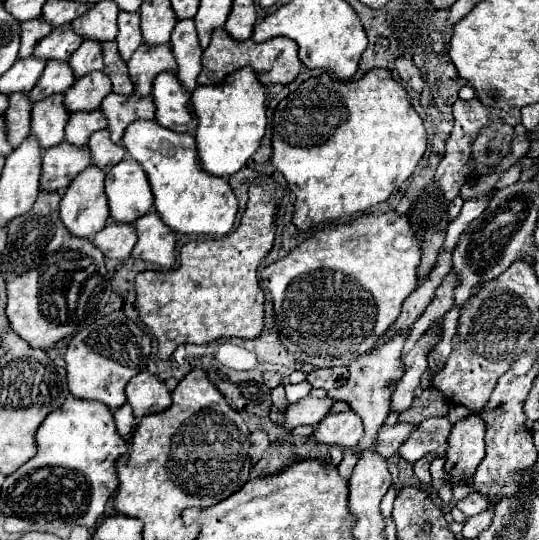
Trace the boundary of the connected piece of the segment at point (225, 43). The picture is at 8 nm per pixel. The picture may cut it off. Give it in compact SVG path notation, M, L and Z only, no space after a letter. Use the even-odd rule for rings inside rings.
M222 27L212 33L212 41L210 41L208 49L202 55L202 63L204 63L204 69L202 69L200 77L198 77L198 85L216 85L224 77L228 77L232 71L242 69L244 65L254 67L254 71L262 77L260 79L262 85L274 85L274 83L288 85L288 83L292 83L296 79L296 75L300 73L300 67L302 67L302 63L298 59L296 43L292 39L274 37L274 39L268 39L264 43L254 43L252 39L236 41ZM264 77L270 77L270 79L264 79Z

